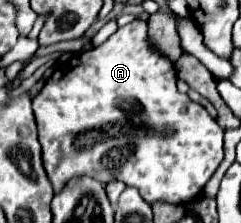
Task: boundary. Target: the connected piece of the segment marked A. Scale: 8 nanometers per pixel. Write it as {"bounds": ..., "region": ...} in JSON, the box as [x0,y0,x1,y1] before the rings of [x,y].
{"bounds":[33,21,223,205],"region":[[[133,21],[125,27],[119,27],[115,35],[111,35],[105,43],[101,43],[99,47],[87,49],[81,55],[71,57],[69,61],[61,63],[53,75],[47,79],[45,87],[39,91],[39,95],[33,99],[33,113],[35,113],[35,121],[37,121],[37,131],[39,131],[39,143],[43,147],[43,165],[45,171],[53,183],[55,193],[61,191],[61,187],[77,175],[89,175],[101,183],[109,183],[109,181],[123,181],[125,185],[137,187],[141,197],[153,205],[157,201],[165,201],[165,203],[173,203],[173,205],[189,205],[193,201],[197,201],[197,197],[203,195],[203,187],[207,185],[207,181],[213,177],[213,173],[217,171],[219,163],[223,161],[223,129],[217,125],[217,121],[195,101],[191,101],[185,93],[177,91],[177,69],[175,63],[163,55],[163,51],[159,51],[151,41],[149,41],[149,33],[147,33],[147,21]]]}

